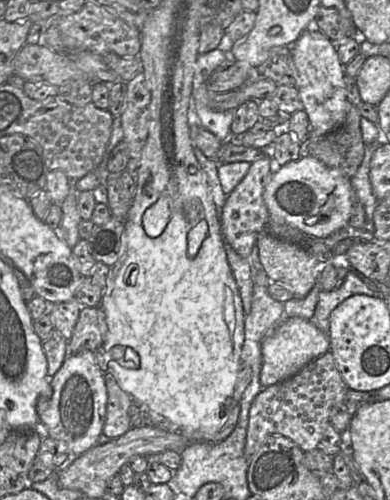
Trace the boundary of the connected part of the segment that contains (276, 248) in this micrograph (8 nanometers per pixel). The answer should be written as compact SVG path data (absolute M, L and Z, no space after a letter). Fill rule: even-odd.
M266 230L256 244L268 279L289 289L295 298L306 297L322 270L316 258L302 247L280 240Z

